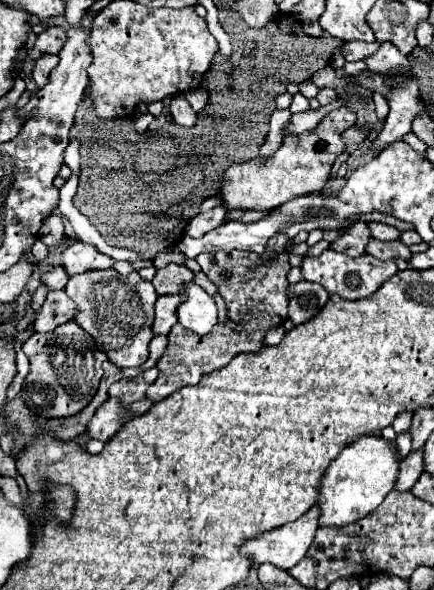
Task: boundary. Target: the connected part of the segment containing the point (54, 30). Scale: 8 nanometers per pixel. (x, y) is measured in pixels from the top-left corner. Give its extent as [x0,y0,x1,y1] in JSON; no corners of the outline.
[31,26,67,60]

